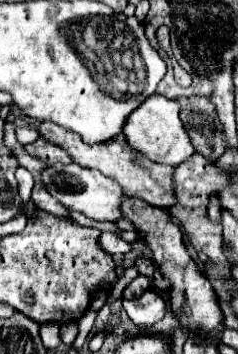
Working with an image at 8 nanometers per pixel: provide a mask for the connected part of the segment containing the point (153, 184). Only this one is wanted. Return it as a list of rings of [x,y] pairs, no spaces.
[[[46,121],[46,123],[40,125],[40,137],[48,137],[52,143],[64,147],[78,165],[88,167],[88,169],[98,169],[98,171],[102,171],[106,177],[116,179],[116,181],[124,187],[124,193],[126,193],[126,195],[136,197],[136,199],[142,199],[142,201],[146,201],[148,205],[162,207],[164,211],[168,211],[170,207],[176,205],[174,187],[172,187],[174,167],[158,165],[158,163],[152,163],[150,159],[142,157],[142,153],[130,149],[130,145],[128,145],[128,141],[126,141],[124,135],[118,135],[118,137],[106,141],[106,143],[86,145],[76,133],[72,133],[72,131],[68,131],[68,129],[62,129],[62,127],[56,125],[56,123]]]

